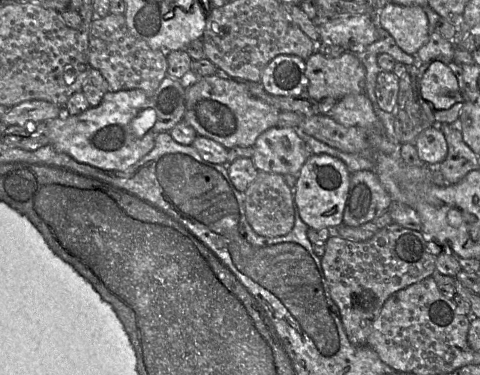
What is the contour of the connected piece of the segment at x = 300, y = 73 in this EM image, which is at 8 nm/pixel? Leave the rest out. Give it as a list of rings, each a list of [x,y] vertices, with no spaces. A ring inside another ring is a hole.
[[[279,55],[263,69],[260,83],[274,96],[301,96],[307,89],[306,61],[296,55]]]

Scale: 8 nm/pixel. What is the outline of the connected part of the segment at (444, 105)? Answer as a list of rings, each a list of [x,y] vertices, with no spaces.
[[[441,61],[428,64],[420,81],[422,97],[435,110],[446,110],[462,101],[456,76]]]

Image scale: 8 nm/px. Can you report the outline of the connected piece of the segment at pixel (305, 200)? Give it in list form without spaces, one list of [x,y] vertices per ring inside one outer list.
[[[310,154],[300,169],[293,188],[299,216],[309,228],[334,230],[343,225],[350,175],[351,172],[342,160],[328,154]]]

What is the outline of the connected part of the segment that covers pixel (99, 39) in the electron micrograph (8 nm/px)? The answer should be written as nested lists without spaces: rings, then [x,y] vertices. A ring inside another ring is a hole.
[[[124,15],[95,17],[89,28],[89,63],[98,70],[113,92],[140,89],[153,95],[167,76],[167,53],[152,49],[145,41],[134,37]]]

